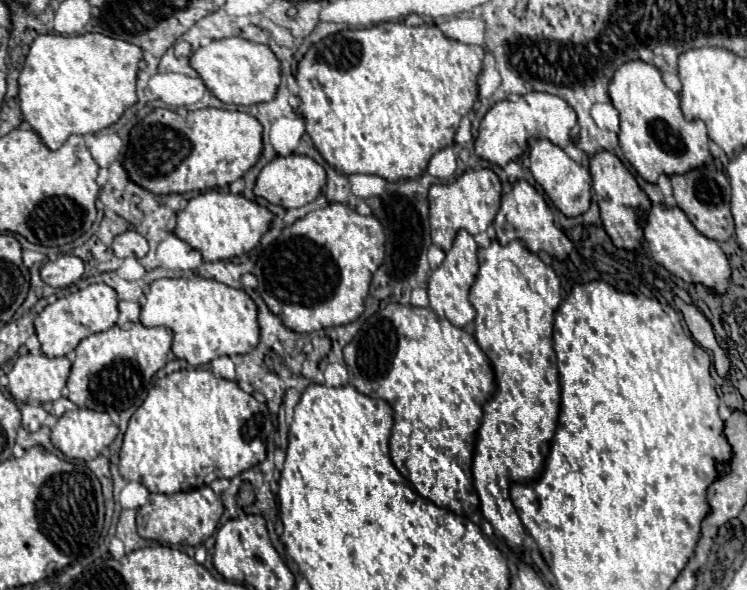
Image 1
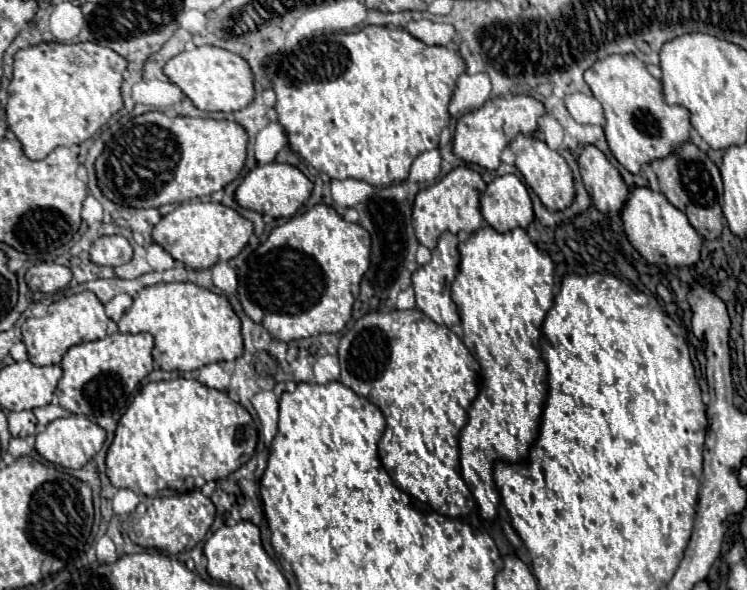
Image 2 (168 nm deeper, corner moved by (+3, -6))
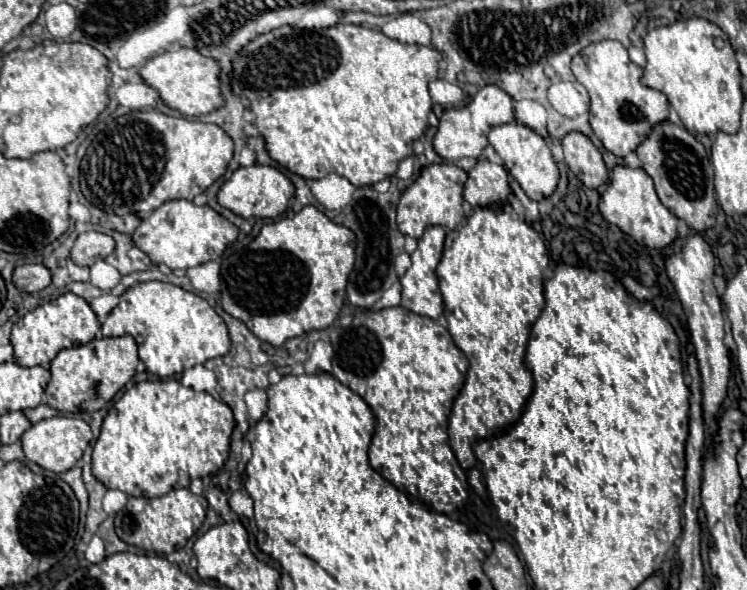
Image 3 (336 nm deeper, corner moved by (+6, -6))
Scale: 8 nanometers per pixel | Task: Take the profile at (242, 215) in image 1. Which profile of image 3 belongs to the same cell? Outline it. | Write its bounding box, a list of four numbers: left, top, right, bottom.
[132,200,240,270]

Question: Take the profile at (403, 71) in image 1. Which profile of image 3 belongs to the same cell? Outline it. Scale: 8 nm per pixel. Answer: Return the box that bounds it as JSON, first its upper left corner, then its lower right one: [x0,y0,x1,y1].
[232,24,442,186]

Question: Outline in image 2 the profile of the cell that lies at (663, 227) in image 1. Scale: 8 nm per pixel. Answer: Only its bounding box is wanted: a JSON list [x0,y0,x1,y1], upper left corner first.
[621,186,701,266]

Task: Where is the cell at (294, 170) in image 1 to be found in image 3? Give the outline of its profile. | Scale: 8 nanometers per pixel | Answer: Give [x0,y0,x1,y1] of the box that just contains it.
[218,164,296,218]

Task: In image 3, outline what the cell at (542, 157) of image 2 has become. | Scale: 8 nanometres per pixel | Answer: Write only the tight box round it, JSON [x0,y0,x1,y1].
[488,122,560,200]

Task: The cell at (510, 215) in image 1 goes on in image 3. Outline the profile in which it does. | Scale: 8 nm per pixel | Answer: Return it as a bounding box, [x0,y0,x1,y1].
[464,158,512,208]

